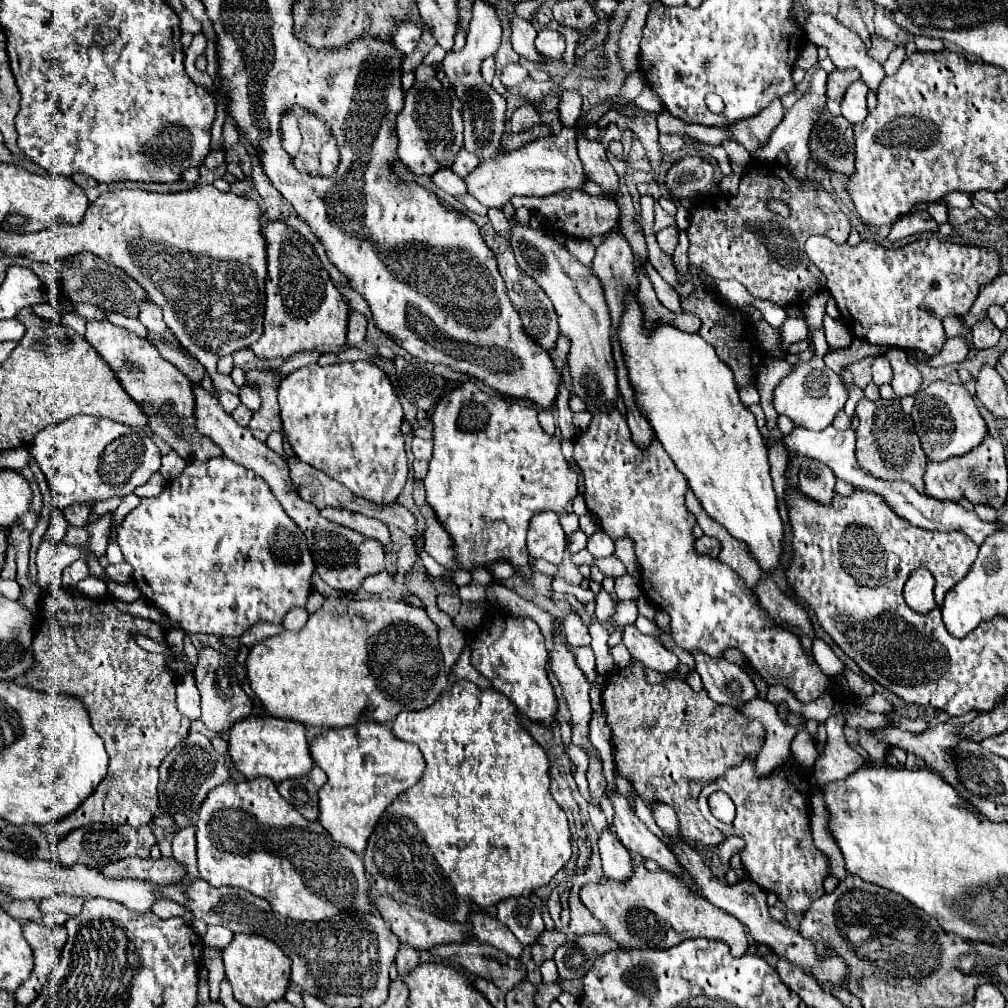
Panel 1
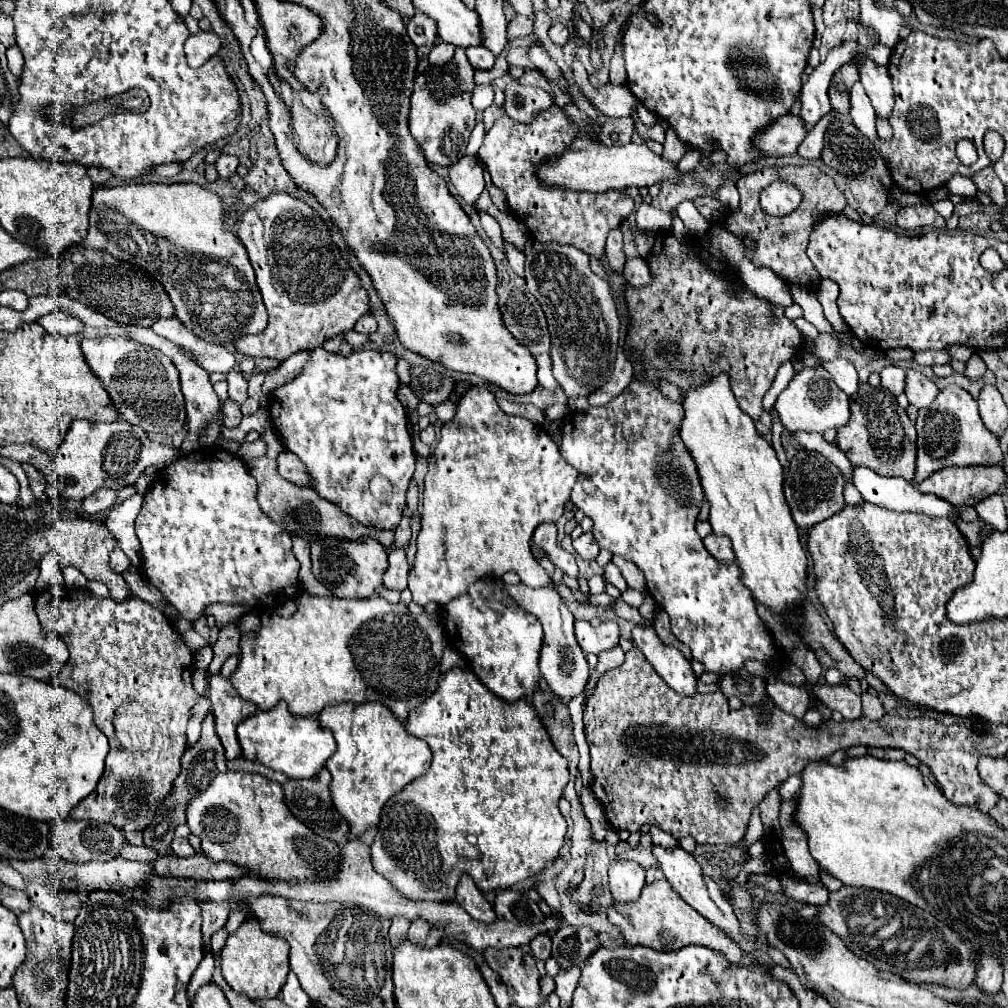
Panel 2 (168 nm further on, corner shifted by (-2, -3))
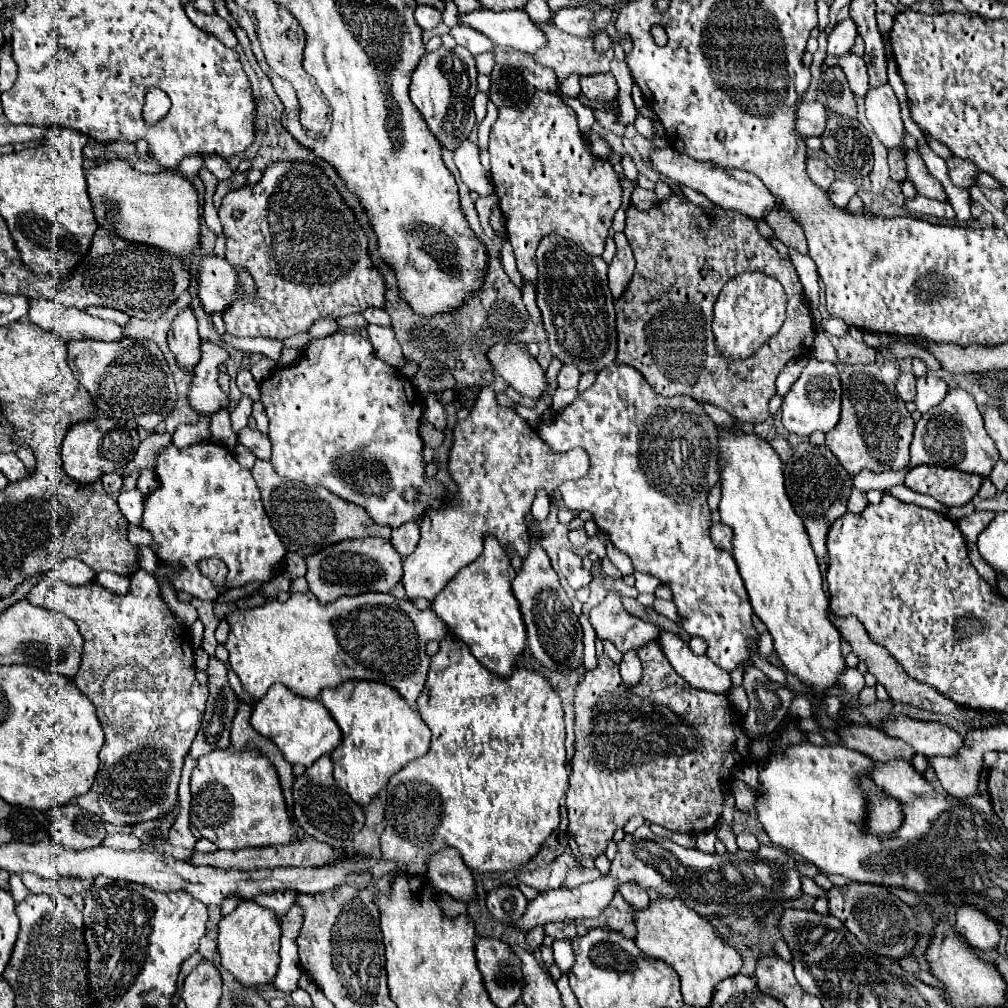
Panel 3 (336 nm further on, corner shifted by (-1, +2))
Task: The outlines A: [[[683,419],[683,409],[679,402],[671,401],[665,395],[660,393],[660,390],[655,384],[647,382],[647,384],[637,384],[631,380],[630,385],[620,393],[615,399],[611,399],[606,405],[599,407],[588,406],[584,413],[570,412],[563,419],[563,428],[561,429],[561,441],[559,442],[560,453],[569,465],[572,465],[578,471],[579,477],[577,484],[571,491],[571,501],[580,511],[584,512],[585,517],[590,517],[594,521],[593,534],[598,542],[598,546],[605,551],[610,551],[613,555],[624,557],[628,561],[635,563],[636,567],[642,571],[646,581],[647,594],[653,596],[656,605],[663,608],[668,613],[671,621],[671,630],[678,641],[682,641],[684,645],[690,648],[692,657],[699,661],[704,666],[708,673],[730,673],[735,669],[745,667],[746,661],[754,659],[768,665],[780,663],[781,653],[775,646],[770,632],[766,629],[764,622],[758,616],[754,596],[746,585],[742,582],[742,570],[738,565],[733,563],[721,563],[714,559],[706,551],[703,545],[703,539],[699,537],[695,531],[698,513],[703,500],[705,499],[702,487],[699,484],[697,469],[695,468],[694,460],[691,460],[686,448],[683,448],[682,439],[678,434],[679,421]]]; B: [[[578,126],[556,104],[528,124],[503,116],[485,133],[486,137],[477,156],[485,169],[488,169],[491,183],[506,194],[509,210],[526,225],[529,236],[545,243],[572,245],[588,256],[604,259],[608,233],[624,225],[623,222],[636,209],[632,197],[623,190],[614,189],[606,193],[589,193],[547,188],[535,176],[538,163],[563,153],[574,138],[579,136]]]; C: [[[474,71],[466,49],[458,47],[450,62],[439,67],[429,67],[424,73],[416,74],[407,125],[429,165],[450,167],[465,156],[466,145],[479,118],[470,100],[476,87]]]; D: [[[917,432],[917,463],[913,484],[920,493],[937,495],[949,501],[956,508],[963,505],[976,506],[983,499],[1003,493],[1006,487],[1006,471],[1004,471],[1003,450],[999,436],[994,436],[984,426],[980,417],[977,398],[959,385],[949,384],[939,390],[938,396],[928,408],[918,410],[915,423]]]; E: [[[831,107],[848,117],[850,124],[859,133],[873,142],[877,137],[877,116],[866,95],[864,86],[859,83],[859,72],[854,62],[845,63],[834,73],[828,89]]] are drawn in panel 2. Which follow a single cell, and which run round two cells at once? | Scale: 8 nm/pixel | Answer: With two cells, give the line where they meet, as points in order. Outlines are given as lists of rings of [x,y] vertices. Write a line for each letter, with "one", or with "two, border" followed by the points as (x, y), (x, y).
A: one
B: one
C: one
D: two, border (1001, 462), (986, 465), (945, 466), (933, 472), (916, 485)
E: two, border (858, 82), (849, 90), (848, 116)

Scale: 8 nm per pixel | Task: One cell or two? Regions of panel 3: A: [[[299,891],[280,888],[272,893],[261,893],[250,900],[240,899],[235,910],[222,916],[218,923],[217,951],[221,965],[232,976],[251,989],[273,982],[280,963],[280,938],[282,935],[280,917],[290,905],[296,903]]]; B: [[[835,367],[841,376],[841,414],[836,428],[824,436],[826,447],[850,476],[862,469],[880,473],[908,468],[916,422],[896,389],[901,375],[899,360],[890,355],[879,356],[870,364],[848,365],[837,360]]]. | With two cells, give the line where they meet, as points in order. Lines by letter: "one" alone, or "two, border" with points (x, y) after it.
A: two, border (252, 899), (261, 905), (265, 905), (279, 917)
B: one

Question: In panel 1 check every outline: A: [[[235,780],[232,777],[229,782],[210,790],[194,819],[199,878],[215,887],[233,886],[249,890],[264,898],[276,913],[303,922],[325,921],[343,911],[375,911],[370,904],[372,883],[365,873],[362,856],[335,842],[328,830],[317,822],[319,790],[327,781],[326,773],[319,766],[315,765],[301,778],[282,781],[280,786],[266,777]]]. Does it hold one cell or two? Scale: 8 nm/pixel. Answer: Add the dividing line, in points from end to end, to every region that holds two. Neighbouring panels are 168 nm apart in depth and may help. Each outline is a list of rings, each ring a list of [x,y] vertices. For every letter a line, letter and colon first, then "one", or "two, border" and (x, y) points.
A: two, border (277, 786), (277, 791), (294, 809), (308, 821), (316, 822)

